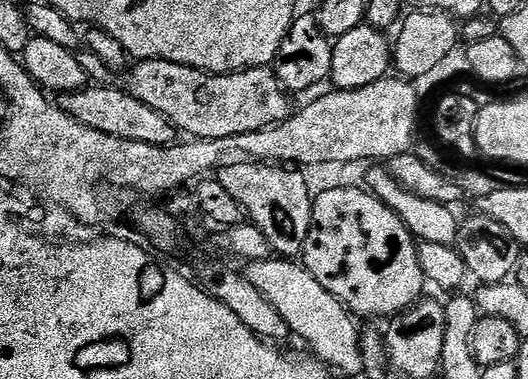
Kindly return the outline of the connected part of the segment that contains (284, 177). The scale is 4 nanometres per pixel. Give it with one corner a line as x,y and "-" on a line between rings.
248,159
234,161
219,173
223,191
241,204
244,216
263,231
270,250
282,259
300,258
311,231
315,197
309,194
309,185
301,173
293,167

